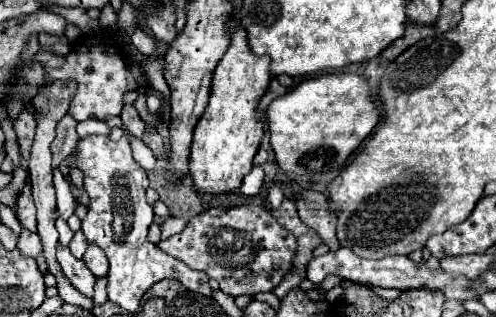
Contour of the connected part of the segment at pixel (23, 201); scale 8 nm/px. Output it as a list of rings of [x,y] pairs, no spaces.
[[[26,185],[24,193],[18,197],[16,201],[18,205],[18,221],[22,223],[22,227],[26,227],[28,231],[36,231],[36,207],[32,201],[32,187]]]

